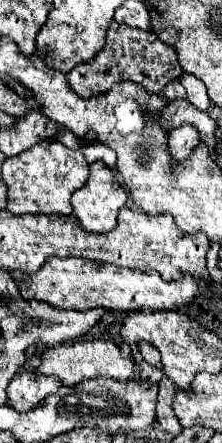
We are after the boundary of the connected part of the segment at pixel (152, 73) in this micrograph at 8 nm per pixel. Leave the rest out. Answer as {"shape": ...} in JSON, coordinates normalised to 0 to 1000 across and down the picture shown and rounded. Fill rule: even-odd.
{"shape":[[[500,50],[500,59],[482,63],[473,108],[401,144],[338,149],[302,167],[302,181],[365,221],[410,221],[410,217],[482,208],[509,190],[545,185],[545,181],[617,185],[653,203],[725,212],[725,203],[752,194],[752,185],[806,176],[815,167],[824,167],[824,153],[806,149],[806,140],[788,131],[788,113],[770,104],[752,104],[743,95],[725,95],[698,72],[617,68],[617,63],[581,63],[554,54]]]}

